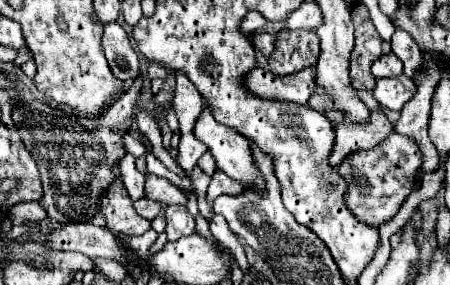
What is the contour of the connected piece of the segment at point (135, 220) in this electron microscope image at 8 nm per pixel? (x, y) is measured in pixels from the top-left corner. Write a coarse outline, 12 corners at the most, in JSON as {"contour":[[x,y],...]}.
{"contour":[[121,176],[105,190],[101,214],[113,232],[141,236],[135,212]]}

